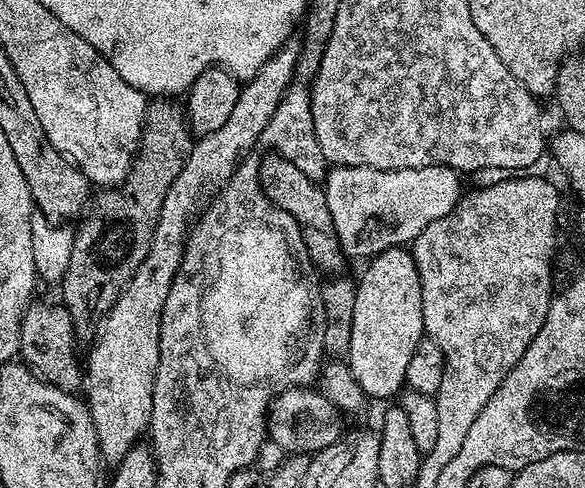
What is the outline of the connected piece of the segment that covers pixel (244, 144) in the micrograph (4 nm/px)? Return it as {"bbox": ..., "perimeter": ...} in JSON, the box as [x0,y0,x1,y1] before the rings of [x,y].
{"bbox":[85,40,300,464],"perimeter":[[[288,40],[253,77],[246,79],[245,85],[239,91],[239,99],[233,107],[229,120],[217,128],[217,132],[209,132],[194,139],[187,163],[177,172],[177,180],[169,184],[165,192],[165,204],[161,208],[161,216],[157,220],[157,228],[153,232],[153,240],[149,244],[149,252],[145,260],[141,260],[141,268],[129,280],[123,295],[111,305],[111,311],[103,315],[94,331],[95,343],[91,346],[91,355],[85,358],[85,401],[93,416],[93,428],[97,428],[99,452],[111,464],[118,464],[134,446],[140,445],[139,438],[148,433],[153,412],[153,384],[157,376],[159,363],[159,329],[161,328],[161,312],[165,308],[165,300],[169,296],[169,288],[179,271],[183,259],[183,247],[187,245],[187,236],[193,223],[207,209],[213,195],[226,186],[227,181],[235,175],[239,163],[244,161],[247,149],[258,143],[261,132],[265,132],[265,124],[277,110],[277,104],[285,96],[295,78],[295,65],[299,62],[300,43]]]}

